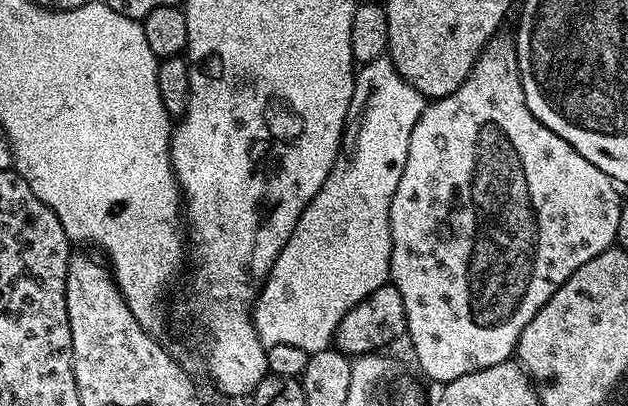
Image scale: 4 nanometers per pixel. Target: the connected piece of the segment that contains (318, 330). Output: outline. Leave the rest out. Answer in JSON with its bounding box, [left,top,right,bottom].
[251,55,426,355]

